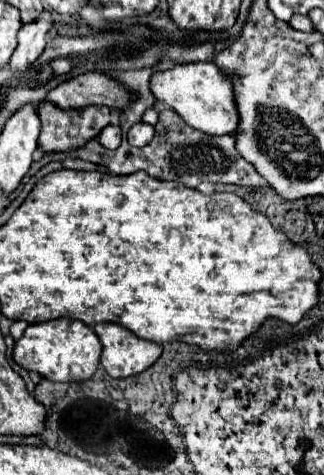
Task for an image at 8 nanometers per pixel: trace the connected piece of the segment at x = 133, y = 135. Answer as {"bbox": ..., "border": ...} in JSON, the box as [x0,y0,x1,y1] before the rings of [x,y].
{"bbox":[127,122,155,146],"border":[[[137,122],[137,124],[129,130],[127,140],[129,140],[129,144],[133,144],[133,146],[145,146],[145,144],[149,144],[149,140],[153,140],[153,136],[155,136],[155,128],[153,128],[151,124]]]}

